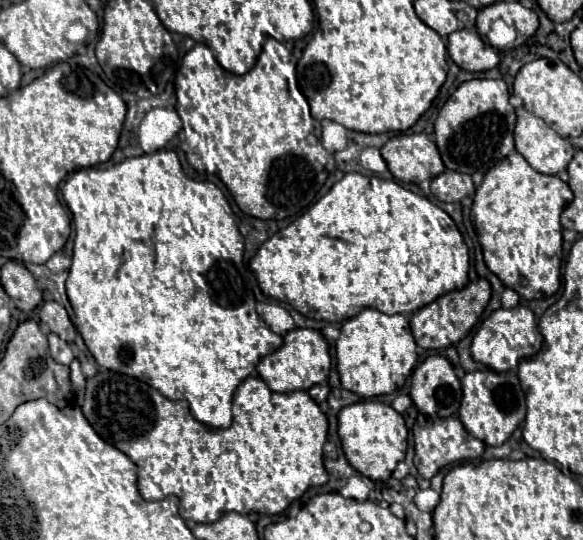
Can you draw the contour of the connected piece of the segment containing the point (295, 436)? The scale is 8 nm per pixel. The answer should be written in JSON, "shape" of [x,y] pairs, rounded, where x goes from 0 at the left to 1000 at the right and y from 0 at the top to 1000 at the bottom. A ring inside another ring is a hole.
{"shape":[[[168,681],[168,693],[158,700],[148,700],[148,737],[144,737],[144,752],[141,763],[148,770],[148,778],[154,781],[154,789],[192,826],[199,826],[202,833],[209,833],[233,863],[237,863],[235,900],[238,913],[244,915],[247,926],[278,926],[288,915],[298,915],[309,922],[309,956],[316,963],[333,963],[333,967],[370,967],[384,948],[412,948],[412,952],[425,952],[425,948],[460,948],[460,952],[480,952],[501,926],[511,926],[532,900],[552,900],[563,893],[563,878],[556,867],[556,819],[559,819],[559,800],[563,800],[563,778],[552,767],[552,759],[542,752],[542,744],[528,733],[528,726],[494,726],[494,730],[477,730],[467,726],[449,700],[443,696],[425,696],[401,730],[401,785],[388,796],[364,796],[353,785],[340,781],[329,767],[319,741],[288,741],[281,737],[271,722],[257,719],[250,707],[240,707],[226,696],[216,693],[202,693],[202,689],[189,689],[178,681]]]}

